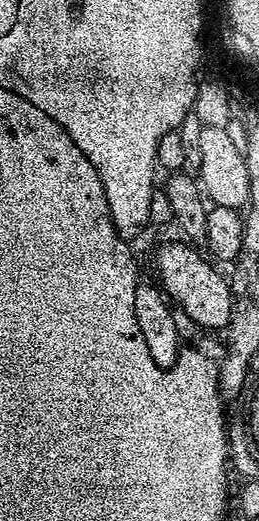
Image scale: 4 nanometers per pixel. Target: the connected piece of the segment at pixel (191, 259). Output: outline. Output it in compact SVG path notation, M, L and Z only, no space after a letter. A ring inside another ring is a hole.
M182 240L179 241L171 241L168 245L161 246L155 253L155 269L159 272L158 284L164 294L176 306L183 308L189 318L195 320L199 327L204 330L205 328L226 330L233 311L233 295L228 278L224 274L222 277L214 269L216 266L202 252L199 254L195 250L198 248Z

